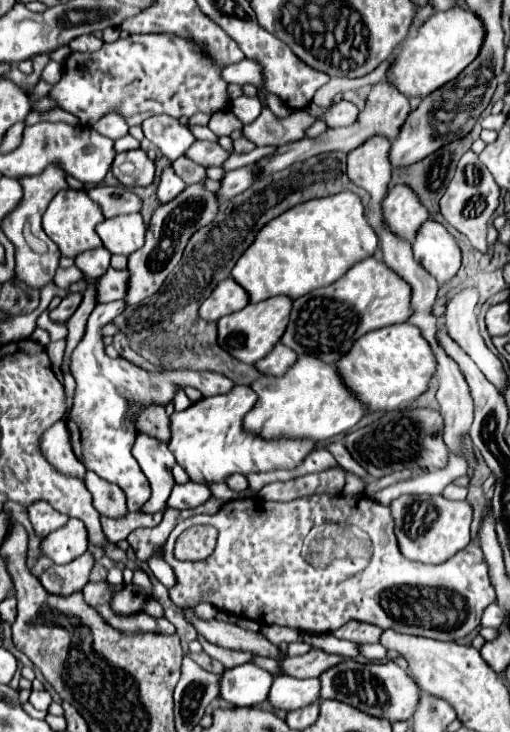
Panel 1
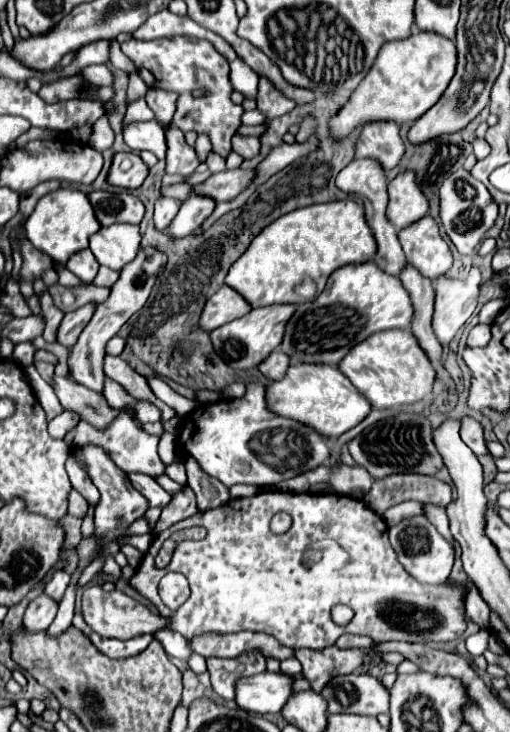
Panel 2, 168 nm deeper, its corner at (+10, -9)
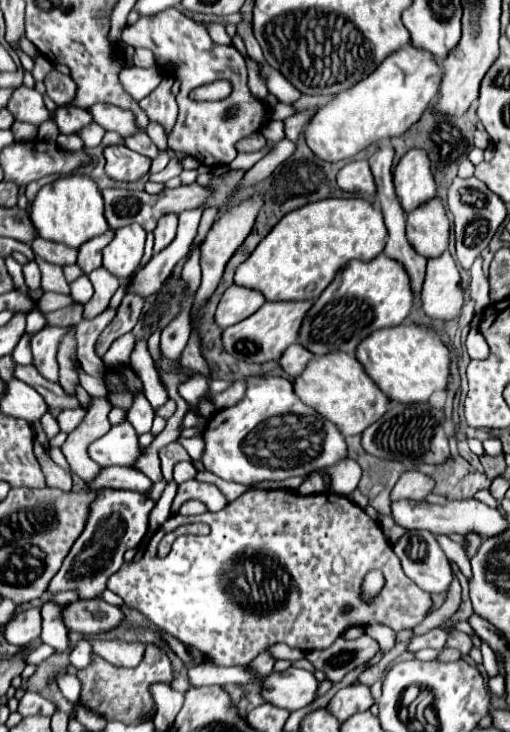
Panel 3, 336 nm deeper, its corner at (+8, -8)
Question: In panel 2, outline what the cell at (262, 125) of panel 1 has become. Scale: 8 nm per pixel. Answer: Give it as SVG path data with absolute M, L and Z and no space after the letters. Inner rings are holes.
M260 77L260 89L258 89L258 111L266 115L264 125L268 125L272 119L280 117L296 107L295 101L286 98L268 79Z

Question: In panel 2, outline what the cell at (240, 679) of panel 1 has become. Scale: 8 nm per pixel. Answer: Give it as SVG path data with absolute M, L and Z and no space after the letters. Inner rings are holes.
M258 673L240 677L234 685L236 705L250 713L280 713L292 695L292 679L284 673Z

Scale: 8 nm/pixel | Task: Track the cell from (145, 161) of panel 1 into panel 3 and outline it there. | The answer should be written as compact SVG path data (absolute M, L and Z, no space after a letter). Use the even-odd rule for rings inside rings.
M122 144L108 146L104 150L104 158L106 158L106 174L120 182L136 182L150 170L150 158L132 152Z

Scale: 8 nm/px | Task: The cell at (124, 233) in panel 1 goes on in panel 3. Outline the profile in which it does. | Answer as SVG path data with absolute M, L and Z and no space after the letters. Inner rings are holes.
M130 224L116 230L114 240L102 250L104 268L116 278L128 278L140 266L144 256L146 232L138 224Z

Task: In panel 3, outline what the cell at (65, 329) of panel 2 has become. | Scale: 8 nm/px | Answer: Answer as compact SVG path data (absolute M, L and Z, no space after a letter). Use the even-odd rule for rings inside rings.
M46 326L44 330L40 330L38 334L32 336L30 346L32 346L32 358L34 358L34 366L36 370L40 370L40 374L50 380L50 382L58 382L58 362L56 362L56 348L60 338L68 332L68 328L58 328L58 326Z

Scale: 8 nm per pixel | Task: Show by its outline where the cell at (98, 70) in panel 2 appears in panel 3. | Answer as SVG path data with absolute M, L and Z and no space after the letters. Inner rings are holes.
M130 66L124 68L120 74L120 82L124 86L124 90L134 98L134 100L142 100L146 98L154 88L157 88L162 80L162 74L158 66L150 66L150 68L138 68L138 66Z

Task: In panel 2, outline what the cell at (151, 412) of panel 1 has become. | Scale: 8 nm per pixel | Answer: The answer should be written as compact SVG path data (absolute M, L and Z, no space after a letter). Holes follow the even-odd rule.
M56 377L54 389L64 409L78 413L80 419L92 423L96 429L108 427L108 423L112 423L112 419L122 413L122 409L110 407L100 391L88 391L88 387L82 387L72 379Z

